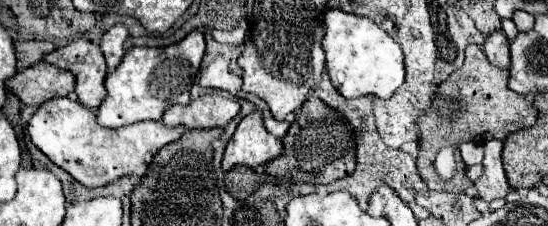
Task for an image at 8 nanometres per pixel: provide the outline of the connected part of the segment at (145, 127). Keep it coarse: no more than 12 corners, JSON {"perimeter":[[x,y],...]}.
{"perimeter":[[69,98],[45,102],[31,142],[83,186],[147,172],[185,126],[99,126]]}

